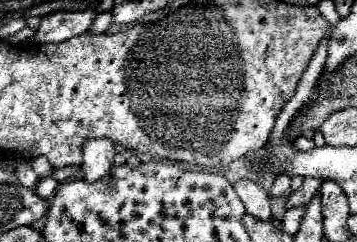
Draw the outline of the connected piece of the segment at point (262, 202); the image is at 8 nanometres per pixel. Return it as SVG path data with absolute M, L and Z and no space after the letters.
M240 180L240 182L236 182L234 190L240 196L240 200L244 202L246 214L250 214L256 220L270 220L272 218L268 194L260 184L256 184L252 180Z

